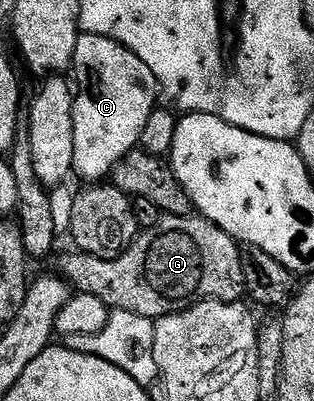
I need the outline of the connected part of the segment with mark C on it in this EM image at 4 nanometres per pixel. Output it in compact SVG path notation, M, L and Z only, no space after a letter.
M79 34L73 71L76 84L73 174L86 179L82 181L102 181L129 151L139 146L144 125L160 99L160 88L156 77L152 77L152 69L136 53L99 35Z

